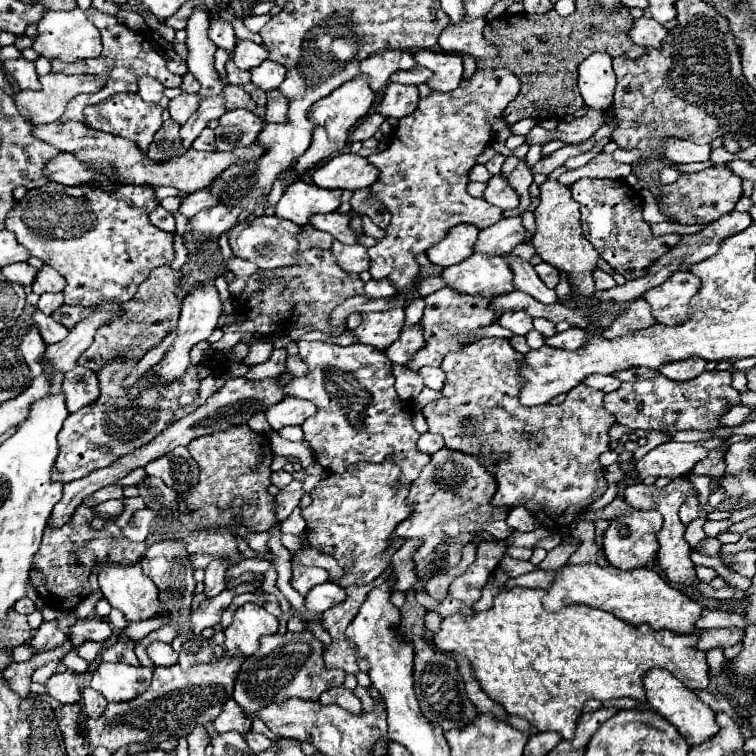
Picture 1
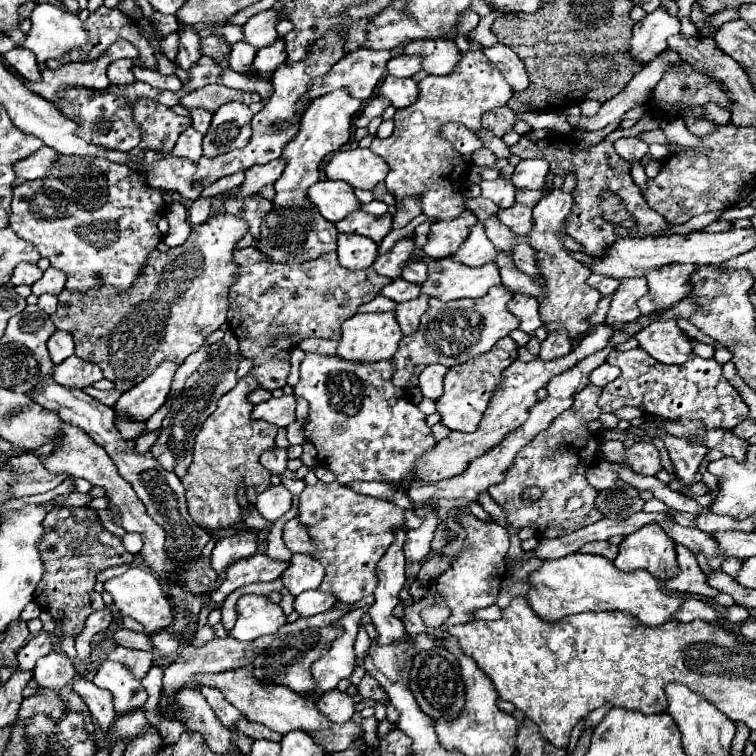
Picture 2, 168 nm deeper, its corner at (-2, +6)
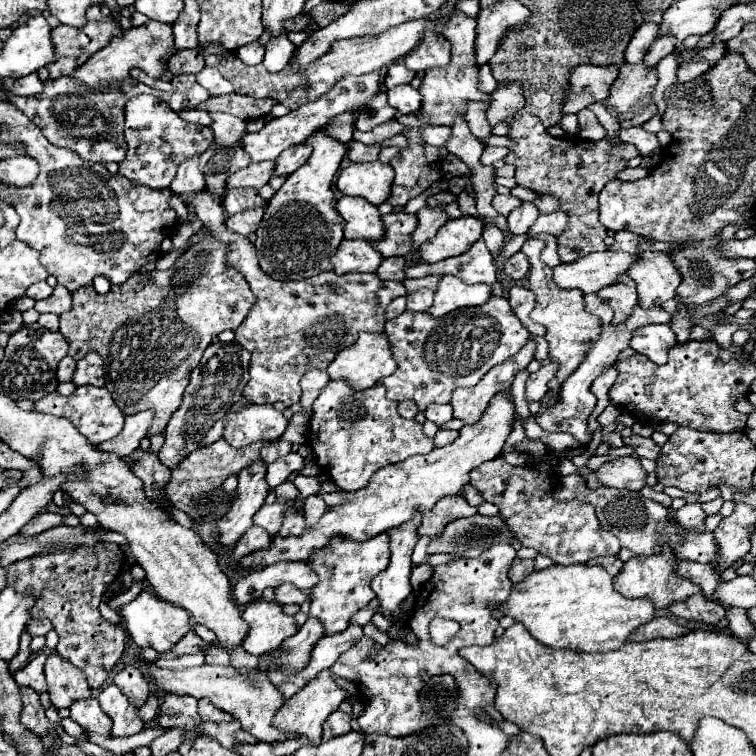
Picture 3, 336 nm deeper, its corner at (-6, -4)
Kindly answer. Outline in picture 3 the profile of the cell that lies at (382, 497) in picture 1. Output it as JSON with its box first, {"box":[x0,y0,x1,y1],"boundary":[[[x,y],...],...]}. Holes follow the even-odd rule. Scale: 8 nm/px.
{"box":[309,532,391,634],"boundary":[[[381,532],[365,542],[355,542],[345,536],[331,536],[329,542],[331,544],[313,552],[313,556],[309,558],[311,568],[319,576],[319,584],[311,590],[313,600],[309,614],[323,620],[325,634],[337,634],[349,626],[349,618],[357,610],[365,608],[375,598],[375,592],[371,590],[371,580],[387,568],[391,552],[387,532]]]}

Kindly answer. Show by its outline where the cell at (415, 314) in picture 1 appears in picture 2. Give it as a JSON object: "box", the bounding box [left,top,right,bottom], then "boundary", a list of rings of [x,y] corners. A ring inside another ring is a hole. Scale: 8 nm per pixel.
{"box":[421,258,501,302],"boundary":[[[441,258],[429,262],[429,278],[421,292],[447,302],[459,298],[481,298],[489,292],[491,286],[497,284],[501,284],[501,278],[495,262],[469,268],[451,258]]]}

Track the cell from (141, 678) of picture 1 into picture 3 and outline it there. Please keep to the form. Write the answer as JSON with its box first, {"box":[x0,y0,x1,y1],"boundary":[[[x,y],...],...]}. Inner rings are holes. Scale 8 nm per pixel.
{"box":[97,682,145,736],"boundary":[[[113,682],[109,686],[103,686],[97,700],[113,720],[113,736],[131,736],[143,730],[145,722],[139,716],[139,708],[127,700],[127,696]]]}

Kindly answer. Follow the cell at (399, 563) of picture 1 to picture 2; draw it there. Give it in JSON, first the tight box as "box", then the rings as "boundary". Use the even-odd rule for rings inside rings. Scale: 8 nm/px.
{"box":[403,512,437,562],"boundary":[[[429,512],[423,524],[415,530],[407,530],[407,542],[403,546],[405,558],[411,562],[421,562],[431,552],[431,540],[437,530],[437,514]]]}

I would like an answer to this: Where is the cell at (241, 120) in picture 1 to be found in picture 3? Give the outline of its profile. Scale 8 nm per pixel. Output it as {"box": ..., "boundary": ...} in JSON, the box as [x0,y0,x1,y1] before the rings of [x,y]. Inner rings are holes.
{"box":[199,112,251,198],"boundary":[[[215,112],[211,114],[211,118],[213,142],[209,150],[201,154],[199,168],[203,168],[207,188],[211,188],[211,192],[223,198],[227,178],[251,164],[251,158],[241,144],[243,136],[247,134],[247,124],[245,120],[223,112]]]}

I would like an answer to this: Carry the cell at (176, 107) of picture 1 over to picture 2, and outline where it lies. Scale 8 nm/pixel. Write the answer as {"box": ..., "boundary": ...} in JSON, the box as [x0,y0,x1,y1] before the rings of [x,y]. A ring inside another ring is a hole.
{"box":[181,84,261,112],"boundary":[[[209,84],[209,86],[203,86],[203,88],[193,90],[187,96],[183,96],[181,106],[185,106],[185,108],[205,108],[205,110],[215,112],[219,106],[223,106],[227,102],[235,102],[235,100],[249,106],[253,102],[261,102],[261,96],[253,94],[253,92],[245,92],[245,90]]]}

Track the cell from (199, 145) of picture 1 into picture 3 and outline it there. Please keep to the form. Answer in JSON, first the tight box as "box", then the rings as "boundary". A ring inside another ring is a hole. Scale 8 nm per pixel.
{"box":[179,110,211,126],"boundary":[[[183,110],[179,116],[187,122],[199,124],[199,126],[211,126],[211,116],[205,110]]]}

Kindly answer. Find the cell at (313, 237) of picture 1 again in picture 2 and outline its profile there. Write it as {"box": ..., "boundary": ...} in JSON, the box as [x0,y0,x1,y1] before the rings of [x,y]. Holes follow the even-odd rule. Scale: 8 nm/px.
{"box":[257,90,363,264],"boundary":[[[335,90],[313,100],[301,116],[297,138],[283,148],[287,168],[275,182],[273,210],[267,214],[259,232],[261,236],[257,250],[269,262],[301,264],[319,258],[325,252],[337,250],[337,228],[333,222],[327,222],[319,214],[319,210],[315,210],[315,206],[311,206],[307,190],[319,180],[319,164],[323,162],[323,158],[331,152],[337,152],[351,138],[351,120],[361,110],[361,104],[363,102],[351,98],[347,90]]]}

